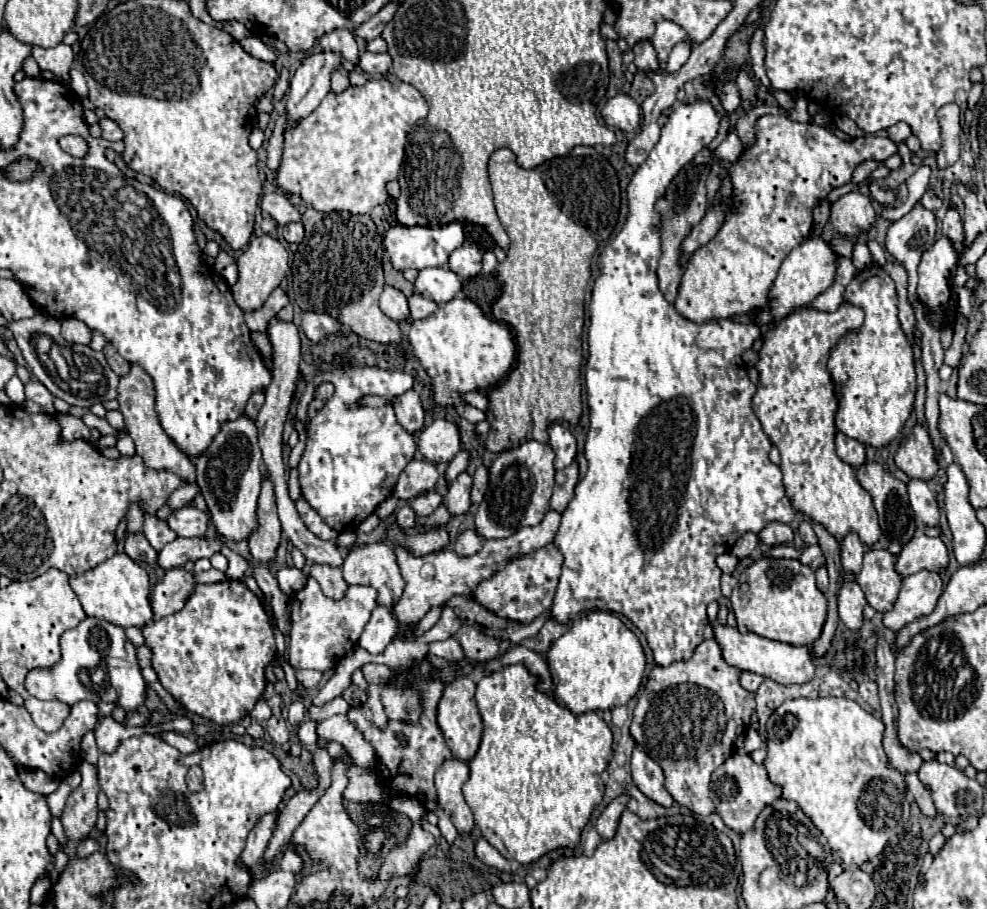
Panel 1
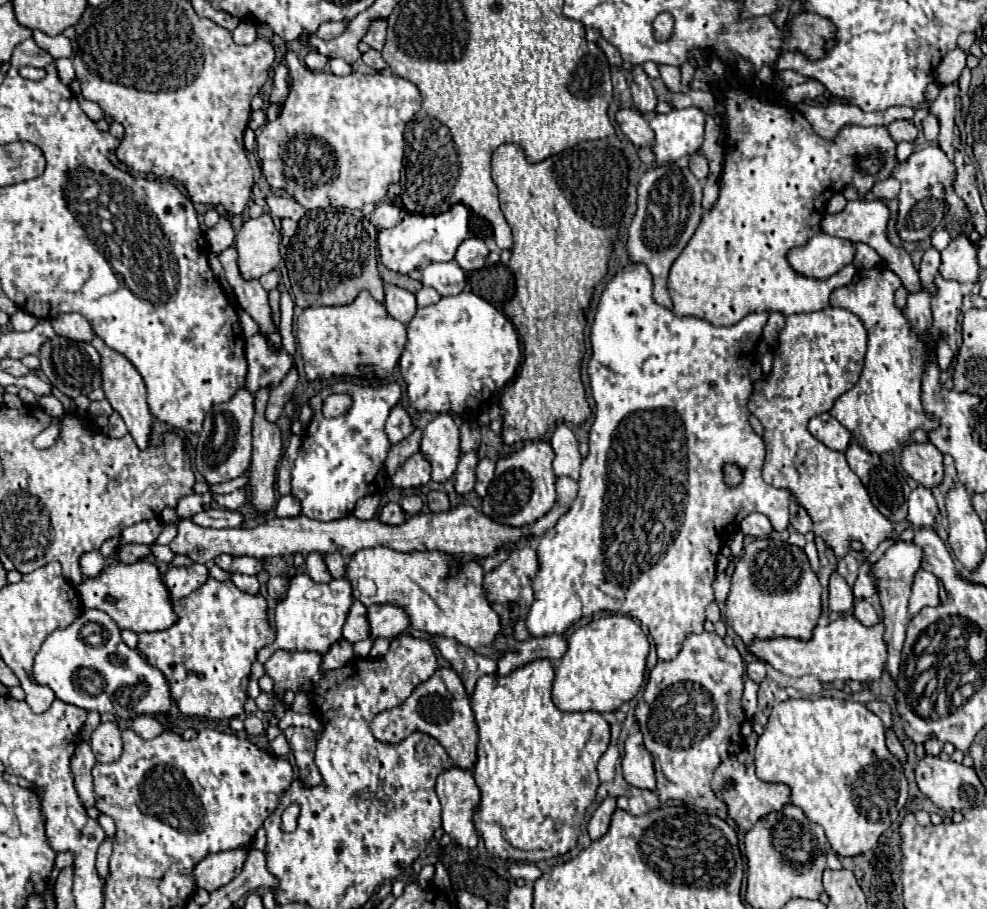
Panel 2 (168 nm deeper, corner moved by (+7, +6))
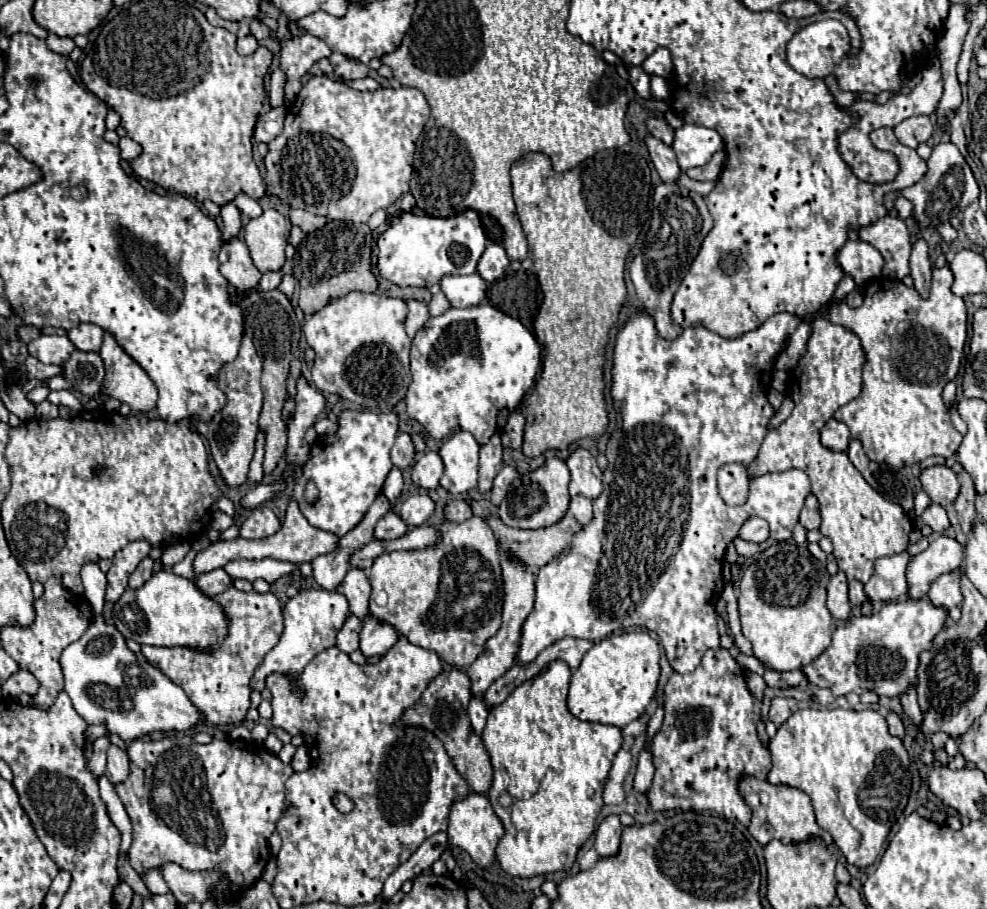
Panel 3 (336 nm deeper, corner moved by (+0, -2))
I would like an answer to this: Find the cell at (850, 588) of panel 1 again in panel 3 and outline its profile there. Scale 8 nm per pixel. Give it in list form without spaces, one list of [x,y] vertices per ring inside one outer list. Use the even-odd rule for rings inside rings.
[[[842,571],[832,575],[828,583],[828,609],[834,615],[834,619],[844,621],[850,615],[850,601],[848,601],[848,581]]]

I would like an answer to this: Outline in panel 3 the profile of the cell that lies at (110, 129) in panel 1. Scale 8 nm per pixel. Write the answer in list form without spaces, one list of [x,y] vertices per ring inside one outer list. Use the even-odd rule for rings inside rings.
[[[122,137],[118,147],[120,147],[122,159],[126,159],[126,161],[132,161],[132,159],[136,159],[142,153],[142,147],[136,141],[132,141],[130,137]]]

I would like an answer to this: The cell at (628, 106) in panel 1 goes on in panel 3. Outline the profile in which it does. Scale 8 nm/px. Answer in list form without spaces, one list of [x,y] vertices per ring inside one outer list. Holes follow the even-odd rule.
[[[648,135],[646,145],[648,145],[650,157],[652,157],[662,181],[664,183],[678,183],[678,177],[680,177],[682,169],[680,169],[678,161],[676,161],[674,149],[668,147],[668,145],[662,145],[662,141],[654,139],[652,135]]]

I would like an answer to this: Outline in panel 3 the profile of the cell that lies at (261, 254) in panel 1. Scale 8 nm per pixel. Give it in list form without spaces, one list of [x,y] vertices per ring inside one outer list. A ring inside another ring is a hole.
[[[276,209],[264,211],[260,217],[250,219],[244,229],[244,241],[250,257],[260,271],[280,271],[284,265],[284,247],[288,237],[288,221]]]

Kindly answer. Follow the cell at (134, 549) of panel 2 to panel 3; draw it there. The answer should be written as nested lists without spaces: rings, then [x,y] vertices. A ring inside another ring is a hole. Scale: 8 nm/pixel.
[[[150,557],[142,559],[136,571],[130,575],[130,589],[140,589],[152,577],[152,571],[154,571],[154,561]]]

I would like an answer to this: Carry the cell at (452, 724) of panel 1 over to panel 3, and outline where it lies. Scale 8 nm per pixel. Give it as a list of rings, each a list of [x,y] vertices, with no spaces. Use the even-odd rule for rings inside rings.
[[[452,669],[452,671],[442,671],[424,691],[422,699],[406,711],[406,715],[402,717],[400,725],[422,725],[428,731],[432,731],[436,737],[442,739],[456,771],[466,779],[468,787],[474,793],[486,795],[490,785],[492,785],[492,763],[490,757],[482,745],[482,739],[470,729],[470,717],[466,713],[468,703],[472,699],[470,693],[470,679],[466,675],[466,671],[462,669]]]

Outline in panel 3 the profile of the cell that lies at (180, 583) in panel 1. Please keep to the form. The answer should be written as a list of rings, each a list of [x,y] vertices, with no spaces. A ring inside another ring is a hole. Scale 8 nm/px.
[[[214,569],[210,573],[202,573],[202,577],[196,579],[196,585],[208,595],[220,595],[222,591],[226,591],[232,585],[232,577],[224,571],[224,569]]]

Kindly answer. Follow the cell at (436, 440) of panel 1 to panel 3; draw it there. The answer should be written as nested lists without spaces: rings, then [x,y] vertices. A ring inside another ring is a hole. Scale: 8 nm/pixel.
[[[456,431],[440,447],[440,457],[444,461],[444,477],[440,485],[452,495],[466,493],[478,485],[478,451],[480,445],[472,433]]]

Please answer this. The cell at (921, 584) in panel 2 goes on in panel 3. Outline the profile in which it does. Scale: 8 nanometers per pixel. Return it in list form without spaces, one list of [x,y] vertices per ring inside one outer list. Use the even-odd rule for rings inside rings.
[[[962,569],[940,575],[928,591],[930,601],[934,601],[934,605],[946,605],[948,609],[960,607],[962,605],[962,591],[960,591],[960,577],[962,575],[964,575]]]

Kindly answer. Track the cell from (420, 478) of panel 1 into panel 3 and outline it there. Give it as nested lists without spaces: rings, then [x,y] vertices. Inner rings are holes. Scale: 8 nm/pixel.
[[[426,451],[412,467],[412,481],[422,489],[436,489],[442,473],[444,465],[438,451]]]

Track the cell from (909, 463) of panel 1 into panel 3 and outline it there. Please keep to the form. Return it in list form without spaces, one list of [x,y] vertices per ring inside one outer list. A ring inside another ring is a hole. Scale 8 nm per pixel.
[[[946,465],[924,469],[920,481],[922,481],[922,489],[930,495],[930,499],[942,507],[952,505],[960,493],[960,481],[956,473]]]

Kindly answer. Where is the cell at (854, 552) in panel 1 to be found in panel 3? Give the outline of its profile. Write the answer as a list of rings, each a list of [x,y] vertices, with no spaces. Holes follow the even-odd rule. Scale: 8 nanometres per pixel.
[[[850,581],[850,605],[860,607],[864,599],[866,599],[866,595],[864,595],[862,583],[860,581]]]

